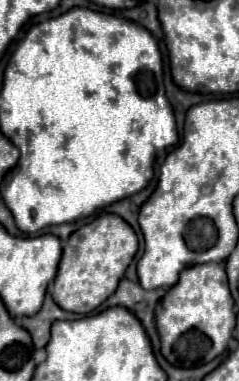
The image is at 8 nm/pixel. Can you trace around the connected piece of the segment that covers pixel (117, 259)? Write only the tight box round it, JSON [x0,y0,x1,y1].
[53,214,137,312]

